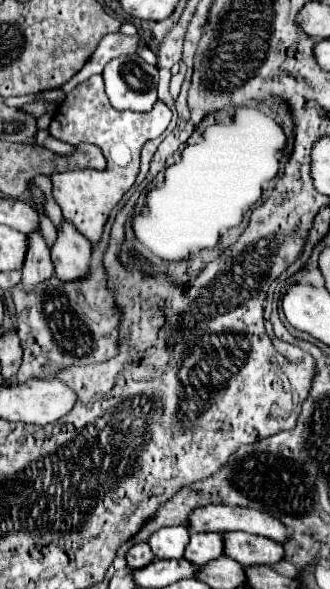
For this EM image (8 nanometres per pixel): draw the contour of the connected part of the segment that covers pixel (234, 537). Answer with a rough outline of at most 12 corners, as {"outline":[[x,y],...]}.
{"outline":[[242,531],[220,533],[224,555],[246,565],[274,565],[278,541]]}

